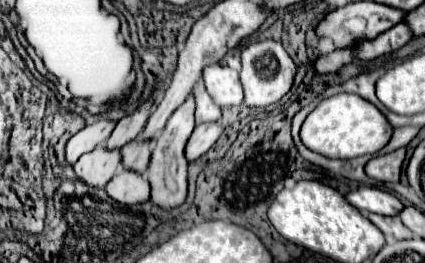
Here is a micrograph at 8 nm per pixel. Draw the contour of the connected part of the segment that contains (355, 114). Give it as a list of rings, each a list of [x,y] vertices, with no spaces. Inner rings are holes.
[[[341,92],[321,100],[301,126],[301,140],[309,150],[325,158],[339,160],[357,158],[363,154],[377,154],[389,142],[391,134],[393,128],[387,118],[371,102],[365,102],[363,98],[357,98],[349,92]]]

